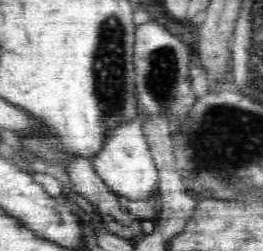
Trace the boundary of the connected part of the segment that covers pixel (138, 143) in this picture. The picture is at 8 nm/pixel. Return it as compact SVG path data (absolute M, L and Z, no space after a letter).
M141 121L122 123L118 129L114 129L100 155L92 159L91 163L107 187L123 199L132 202L150 201L150 199L158 201L160 177L148 140L144 136Z

